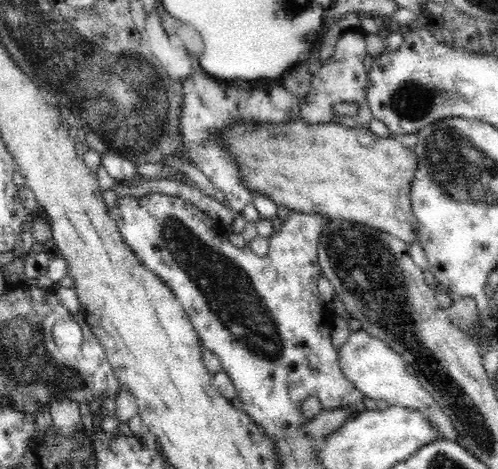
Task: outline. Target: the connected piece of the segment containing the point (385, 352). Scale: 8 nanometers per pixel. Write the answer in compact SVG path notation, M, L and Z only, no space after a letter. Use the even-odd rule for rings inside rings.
M357 330L351 333L338 350L339 367L347 381L355 385L355 389L361 391L369 399L386 401L388 406L409 407L418 411L421 415L425 415L427 420L431 420L431 424L435 425L435 428L439 428L443 440L451 440L463 445L463 438L459 438L452 420L443 412L443 408L435 401L433 395L429 394L427 389L421 385L419 379L407 372L404 359L383 340L369 335L363 330Z

